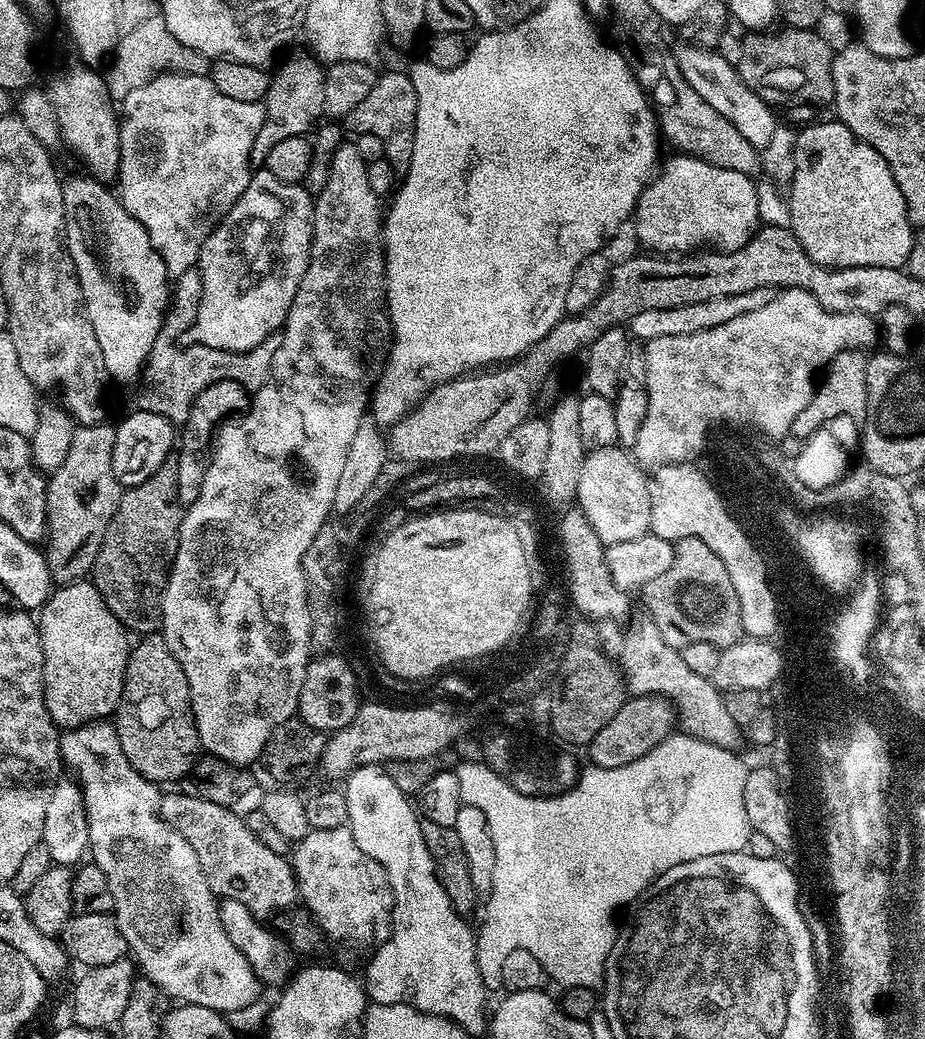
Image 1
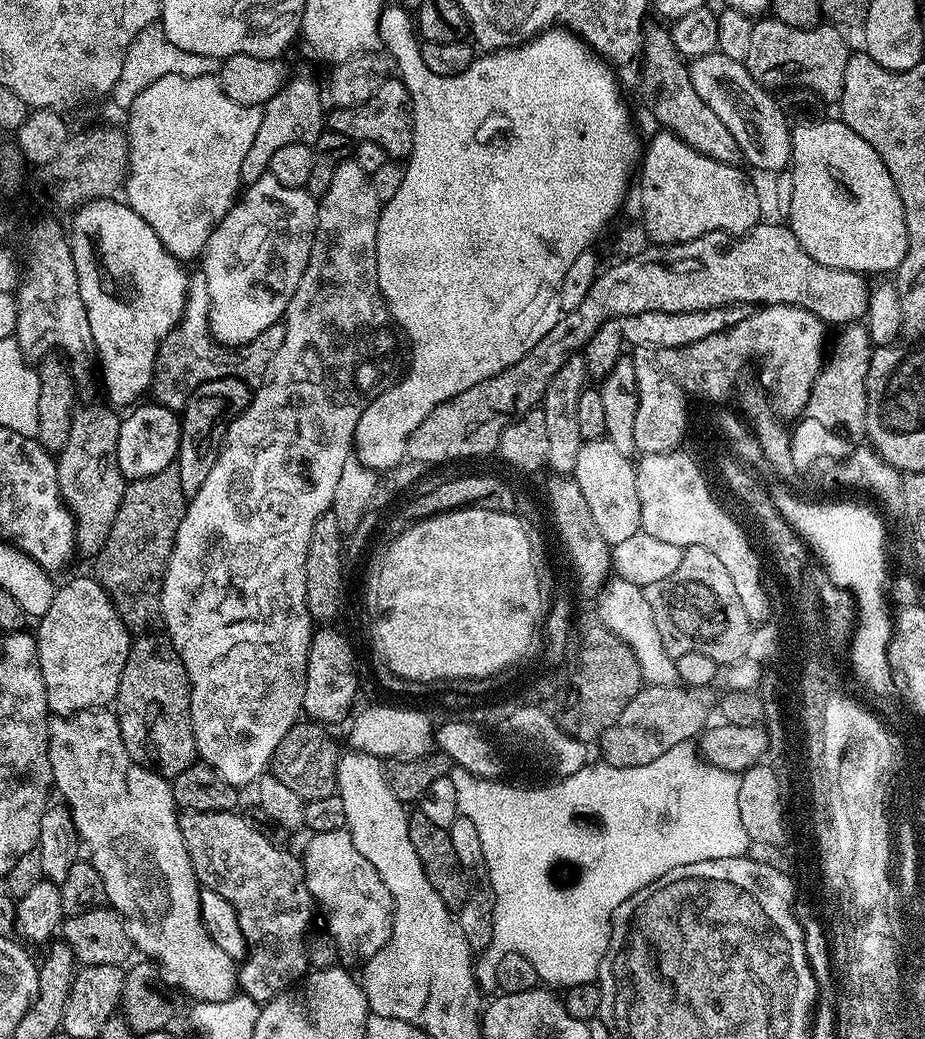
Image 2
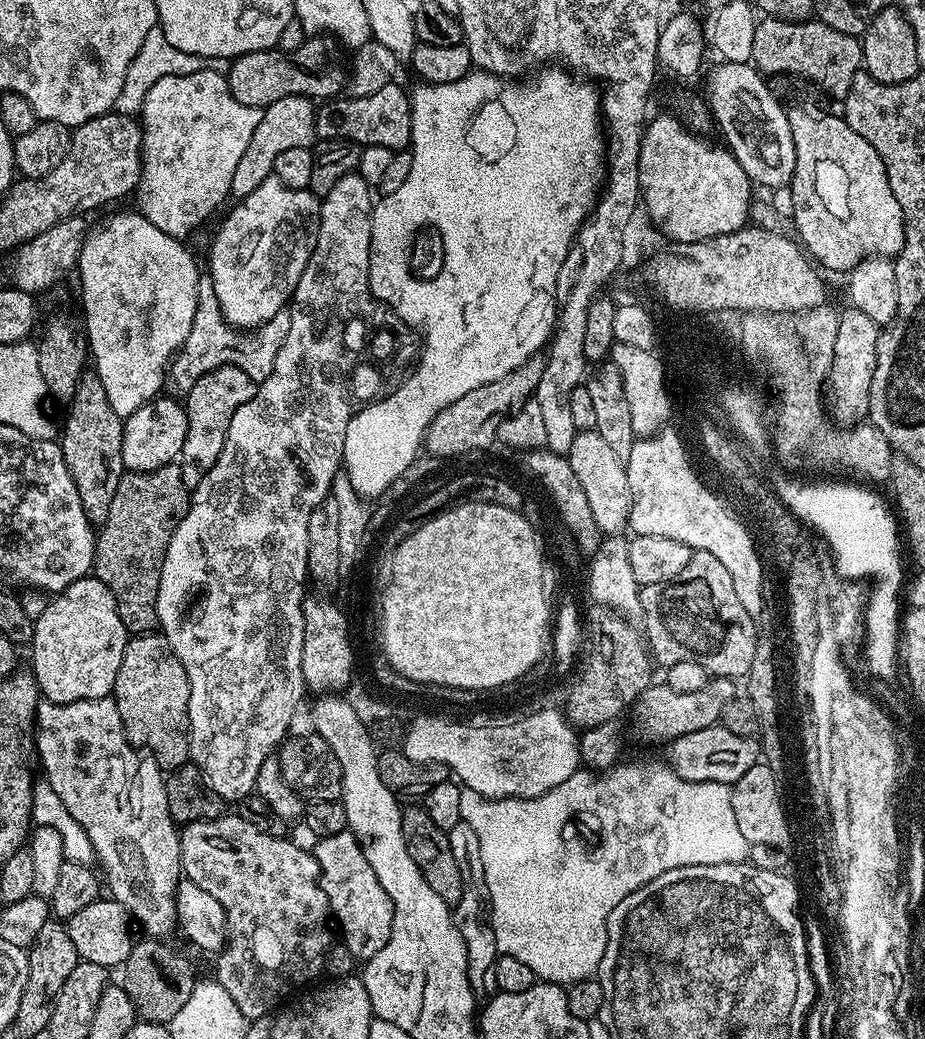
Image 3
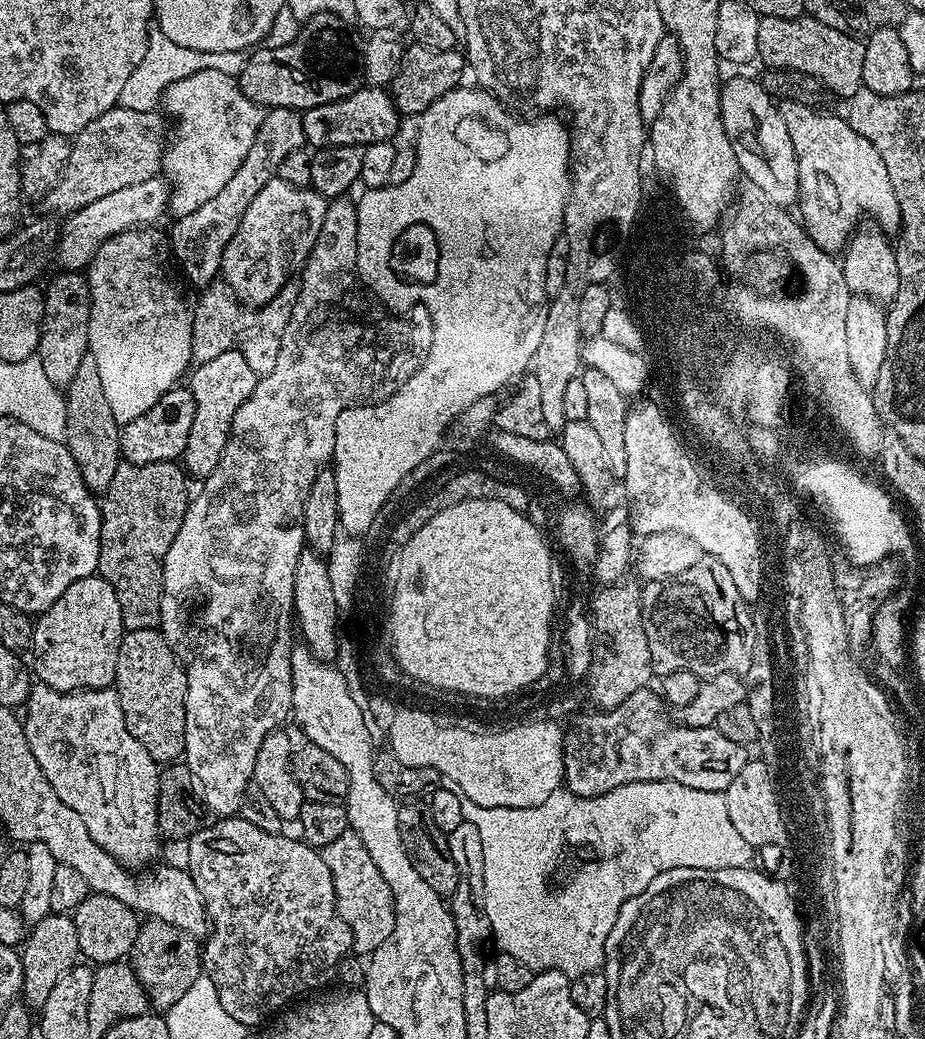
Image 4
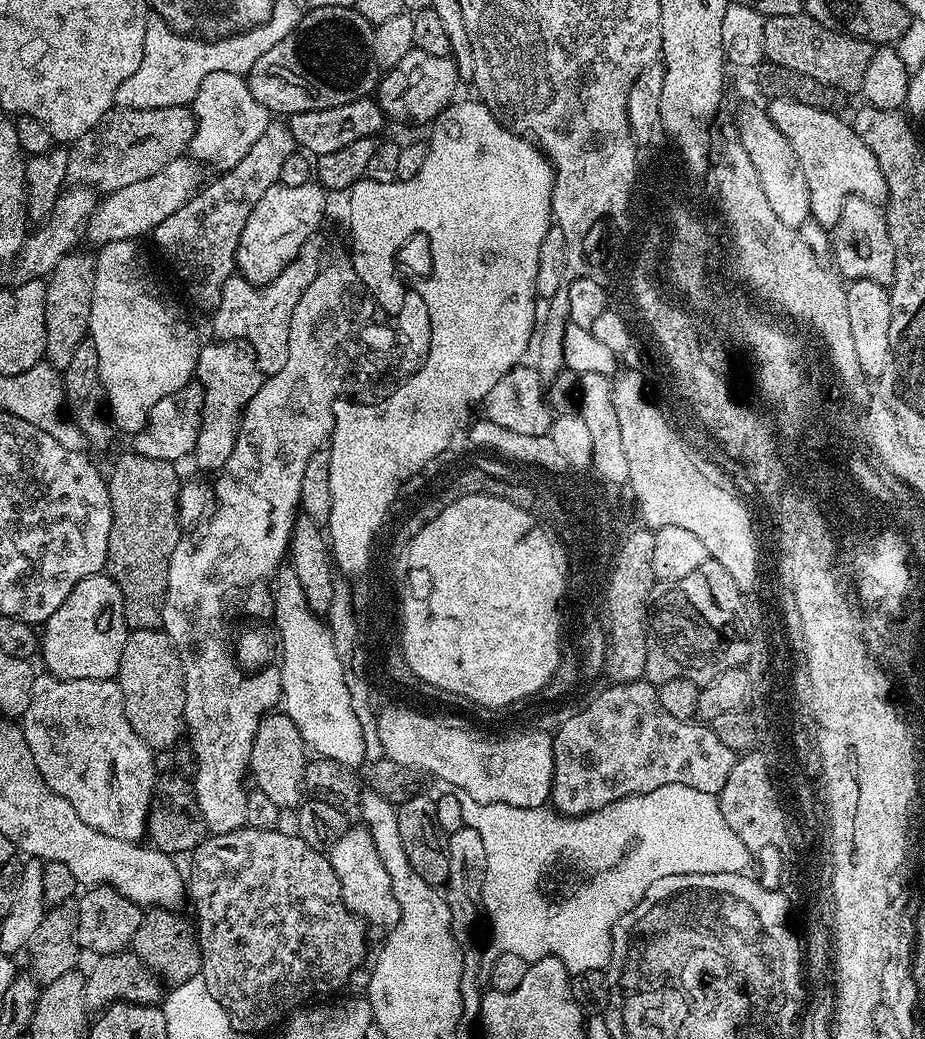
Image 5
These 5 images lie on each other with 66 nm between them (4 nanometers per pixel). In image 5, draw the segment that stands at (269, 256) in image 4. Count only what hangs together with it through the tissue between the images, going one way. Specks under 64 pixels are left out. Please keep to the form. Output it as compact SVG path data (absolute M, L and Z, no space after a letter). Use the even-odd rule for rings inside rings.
M315 182L302 186L286 186L279 183L270 186L262 194L258 206L250 214L250 219L242 229L242 238L236 251L236 267L239 275L245 276L254 285L269 284L292 259L299 254L305 242L313 239L324 220L325 189Z

